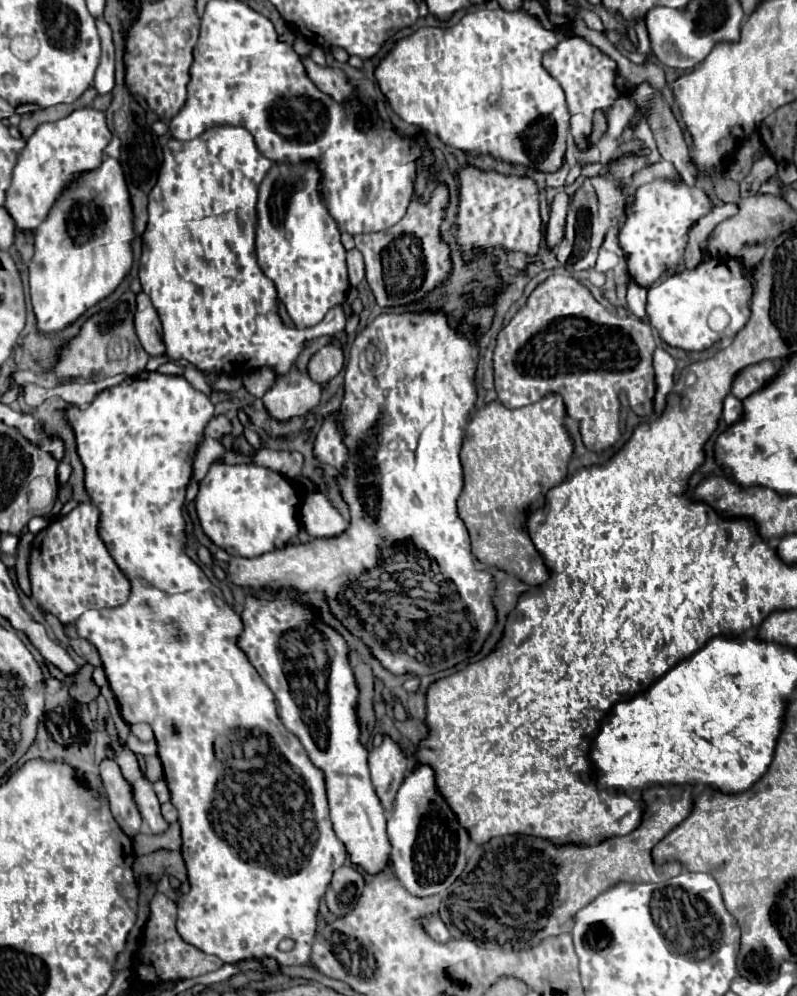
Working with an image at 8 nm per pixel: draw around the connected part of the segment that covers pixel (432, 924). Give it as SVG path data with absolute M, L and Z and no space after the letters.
M425 915L423 917L423 929L427 931L427 935L429 937L433 937L435 941L439 941L439 943L447 943L449 941L449 931L447 931L447 927L443 925L443 921L439 919L439 915Z

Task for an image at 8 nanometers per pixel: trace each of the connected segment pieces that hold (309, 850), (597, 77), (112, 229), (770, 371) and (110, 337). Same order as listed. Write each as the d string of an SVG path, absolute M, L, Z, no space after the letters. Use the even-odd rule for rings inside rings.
M147 371L147 373L137 375L137 377L127 377L123 383L101 391L95 397L95 401L91 405L87 405L85 409L79 409L79 407L73 407L73 405L67 407L65 417L67 417L69 427L75 433L77 455L79 455L83 467L85 467L85 491L89 493L91 503L99 509L99 525L97 525L99 537L103 539L103 543L105 543L109 555L113 557L113 561L119 565L119 569L127 575L127 579L131 583L131 595L123 605L119 605L115 609L107 609L107 611L101 611L101 609L99 611L95 611L95 609L85 611L77 619L75 627L77 627L79 637L91 641L97 647L97 651L101 655L101 661L103 661L103 669L105 669L109 687L115 693L115 699L119 703L121 717L125 719L125 723L133 725L133 723L143 721L143 723L149 723L153 733L155 733L155 741L159 745L159 759L161 759L163 771L165 771L165 781L167 781L169 791L171 791L171 803L179 811L179 825L181 825L181 837L183 837L181 853L183 853L183 859L185 859L185 865L187 865L189 885L191 885L189 893L185 893L177 899L177 907L179 907L177 931L187 943L195 945L197 949L201 949L209 955L217 955L223 963L241 963L241 961L249 961L249 959L261 961L261 959L273 957L281 965L303 965L303 963L309 961L309 955L311 955L319 899L323 897L323 893L329 885L329 879L335 871L335 865L341 865L347 859L347 851L345 851L345 845L337 839L337 835L333 831L333 825L331 825L331 819L329 819L329 805L327 805L327 795L325 795L325 775L323 775L323 771L311 763L311 759L309 759L307 751L303 749L301 741L283 727L283 723L277 715L275 695L271 693L267 683L259 677L259 673L255 671L255 667L251 665L251 661L247 659L243 649L239 649L239 645L237 645L239 635L243 631L241 617L223 601L223 597L217 597L217 595L223 595L223 593L207 579L207 575L201 571L201 567L185 553L185 543L187 543L185 517L183 517L185 491L187 491L187 485L189 485L191 475L193 475L195 451L197 451L197 447L203 439L205 425L213 417L213 403L209 401L209 397L205 393L193 389L183 377L163 375L163 373L157 373L157 371ZM229 727L261 727L261 731L269 731L271 737L261 733L259 729L229 729ZM283 939L297 941L297 953L279 951L279 943Z
M565 37L565 39L559 39L559 43L555 45L553 51L545 53L543 67L563 87L565 99L567 99L567 109L569 109L569 115L571 115L571 135L573 135L577 147L585 149L587 135L591 133L593 111L603 109L603 113L607 113L609 107L613 107L613 103L619 99L619 95L623 95L615 87L617 63L611 57L607 57L605 53L601 53L587 39Z
M105 157L99 169L83 173L63 191L63 195L57 199L47 219L35 229L35 255L29 263L29 285L39 331L43 333L59 331L69 323L73 323L85 309L93 307L95 303L111 295L131 269L133 237L135 237L133 209L123 167L117 159Z
M765 359L759 363L747 365L737 373L731 393L737 399L745 399L745 395L751 395L753 391L761 389L769 379L773 379L773 375L777 375L777 367L773 365L773 361Z
M125 291L113 309L103 311L103 317L101 311L91 315L81 325L79 333L57 351L57 363L51 369L57 375L57 379L59 381L71 379L73 383L89 383L113 377L117 373L135 375L137 371L143 371L149 361L149 355L143 351L135 335L133 313L135 313L135 295L131 291Z

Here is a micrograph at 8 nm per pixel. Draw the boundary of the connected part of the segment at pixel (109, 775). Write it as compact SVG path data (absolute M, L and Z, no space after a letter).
M103 759L99 763L99 775L103 779L105 793L115 821L129 837L135 837L141 829L141 815L133 799L131 783L123 777L121 767L117 765L115 759Z

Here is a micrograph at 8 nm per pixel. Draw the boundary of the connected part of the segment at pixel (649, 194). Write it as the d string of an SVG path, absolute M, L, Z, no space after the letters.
M679 177L655 179L639 185L629 201L629 213L619 229L619 245L627 257L627 271L641 287L651 287L667 271L683 267L689 227L713 209L713 201L701 187L689 187Z

